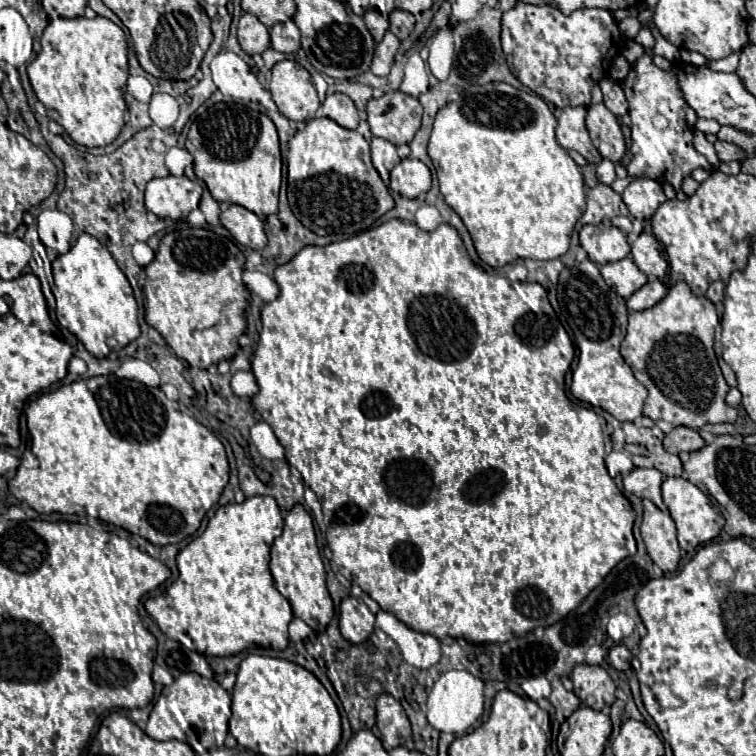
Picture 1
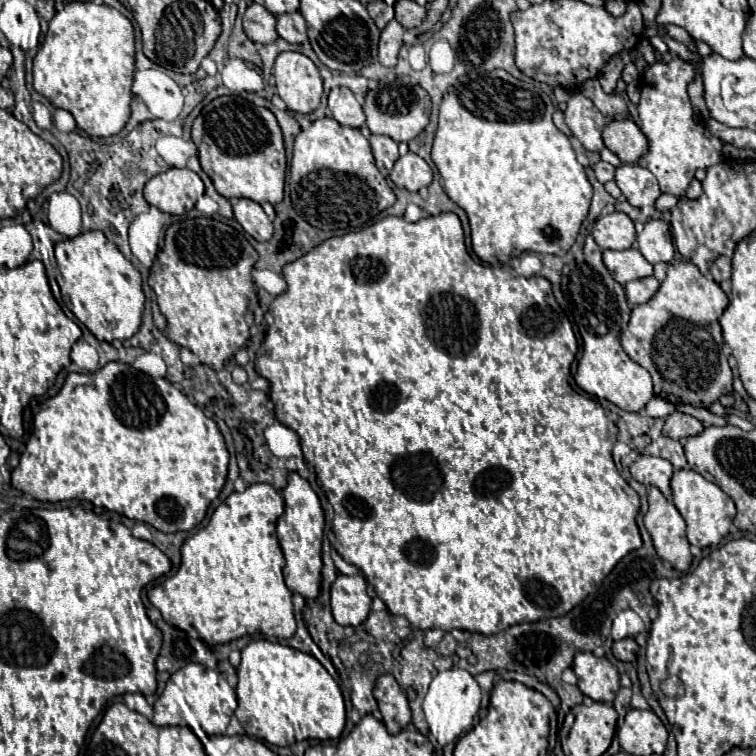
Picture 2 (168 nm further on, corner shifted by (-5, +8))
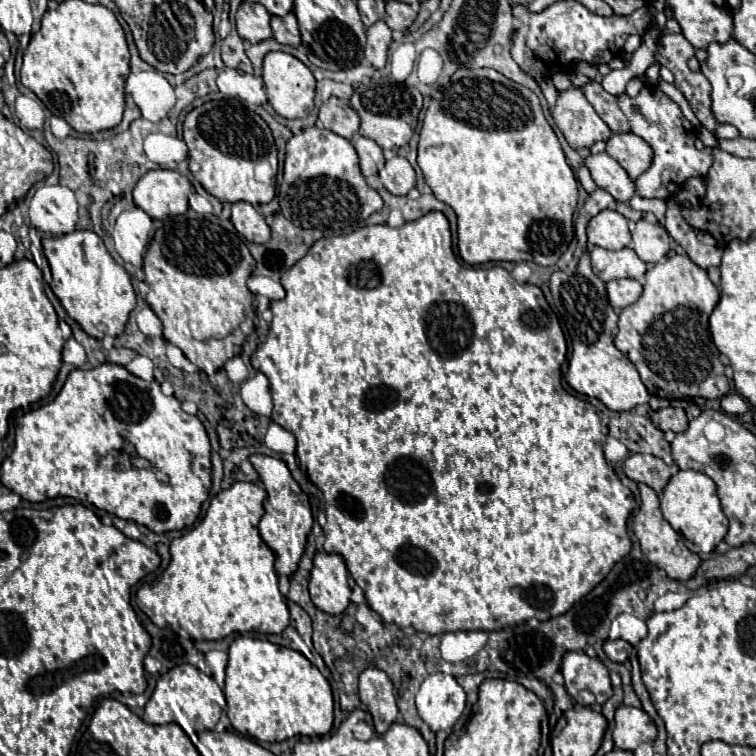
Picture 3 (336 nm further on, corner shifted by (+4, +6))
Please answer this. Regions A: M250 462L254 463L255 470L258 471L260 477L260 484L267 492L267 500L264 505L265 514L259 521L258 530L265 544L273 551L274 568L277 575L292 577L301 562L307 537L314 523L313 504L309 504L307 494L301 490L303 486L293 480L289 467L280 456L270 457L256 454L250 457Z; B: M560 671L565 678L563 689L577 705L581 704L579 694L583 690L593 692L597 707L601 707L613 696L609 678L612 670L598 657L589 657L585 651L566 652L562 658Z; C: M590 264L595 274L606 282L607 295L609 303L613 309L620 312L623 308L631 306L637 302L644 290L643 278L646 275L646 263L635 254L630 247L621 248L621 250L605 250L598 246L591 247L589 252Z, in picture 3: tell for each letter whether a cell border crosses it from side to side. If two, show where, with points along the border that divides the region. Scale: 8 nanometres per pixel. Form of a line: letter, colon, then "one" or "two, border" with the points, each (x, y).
A: one
B: one
C: two, border (640, 280), (624, 277), (610, 279), (606, 283)

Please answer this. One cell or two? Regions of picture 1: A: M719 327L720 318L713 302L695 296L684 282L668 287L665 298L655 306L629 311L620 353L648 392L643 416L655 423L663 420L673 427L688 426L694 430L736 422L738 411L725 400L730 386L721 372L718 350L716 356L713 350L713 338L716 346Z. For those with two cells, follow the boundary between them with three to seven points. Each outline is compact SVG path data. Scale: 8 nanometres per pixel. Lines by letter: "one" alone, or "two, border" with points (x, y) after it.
A: one

